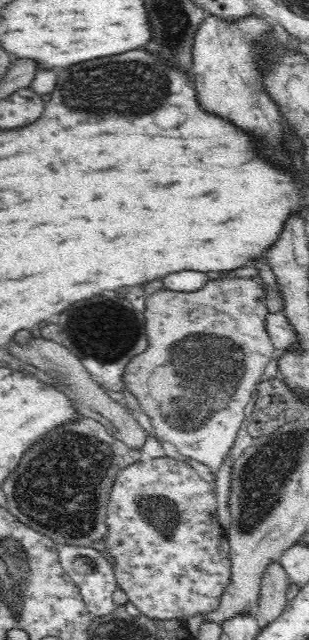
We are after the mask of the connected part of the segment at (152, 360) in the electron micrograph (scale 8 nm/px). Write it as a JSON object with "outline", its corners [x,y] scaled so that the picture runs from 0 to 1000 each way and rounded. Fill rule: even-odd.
{"outline":[[[693,438],[693,441],[686,441],[686,444],[680,444],[680,447],[660,453],[660,456],[647,456],[647,459],[589,459],[589,456],[557,456],[557,453],[531,453],[531,456],[505,456],[505,459],[492,459],[492,463],[479,466],[479,484],[472,484],[472,503],[479,503],[479,506],[466,506],[463,509],[463,513],[479,517],[479,536],[485,536],[485,541],[479,541],[479,547],[466,547],[466,550],[440,556],[434,559],[437,563],[417,570],[417,575],[408,578],[408,581],[401,581],[401,598],[417,606],[414,616],[424,617],[424,623],[440,630],[450,630],[456,641],[482,652],[489,652],[498,659],[528,656],[531,648],[524,647],[518,633],[508,631],[508,627],[492,625],[485,631],[476,630],[476,627],[485,622],[495,622],[505,614],[505,609],[489,606],[495,589],[502,589],[508,577],[518,575],[518,572],[544,572],[544,569],[557,566],[557,553],[550,553],[550,550],[563,547],[563,541],[570,541],[570,538],[583,538],[583,534],[589,534],[589,531],[602,531],[602,528],[628,525],[628,522],[686,523],[709,528],[744,528],[757,533],[757,541],[770,550],[777,550],[777,572],[783,572],[783,581],[790,581],[790,588],[796,588],[796,581],[806,580],[816,581],[812,584],[822,584],[825,581],[825,591],[832,589],[832,584],[838,584],[838,588],[851,588],[867,572],[867,559],[893,559],[893,564],[900,564],[906,563],[913,552],[906,547],[896,547],[893,539],[880,536],[880,528],[861,514],[861,494],[867,494],[867,489],[867,477],[861,477],[861,458],[854,445],[841,442],[841,438],[835,438],[835,444],[828,444],[822,438],[783,438],[783,441],[706,441],[706,438]],[[602,469],[615,469],[615,475],[628,475],[628,488],[602,488],[602,481],[589,481],[589,475],[602,475]]]}

